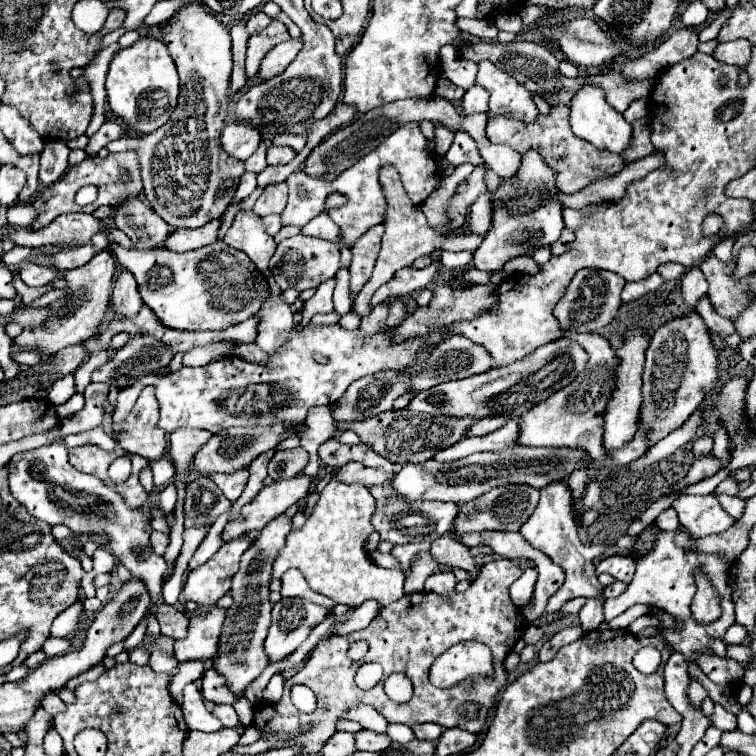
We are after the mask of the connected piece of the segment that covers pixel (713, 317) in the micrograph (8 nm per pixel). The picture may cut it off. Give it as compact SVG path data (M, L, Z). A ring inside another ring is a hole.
M702 299L702 301L698 303L698 311L700 311L704 323L708 325L708 329L710 329L712 333L720 335L722 339L726 339L726 337L730 337L732 333L736 333L734 323L732 323L730 319L724 319L722 315L716 315L716 311L714 311L712 305L708 303L708 299Z

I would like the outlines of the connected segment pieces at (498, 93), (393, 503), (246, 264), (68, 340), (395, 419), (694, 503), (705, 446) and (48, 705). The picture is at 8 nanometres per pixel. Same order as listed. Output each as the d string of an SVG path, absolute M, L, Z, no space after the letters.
M482 61L478 63L480 71L476 77L476 83L488 89L490 93L490 111L488 113L510 113L518 119L530 121L538 115L538 109L530 97L530 91L516 83L508 73L500 71L494 63Z
M370 485L370 495L376 501L374 511L374 529L380 533L382 539L400 545L400 543L420 543L420 541L434 541L446 535L452 529L452 521L456 519L458 507L454 503L438 503L438 501L406 501L388 485Z
M216 241L188 253L174 253L164 247L140 251L136 247L126 249L119 244L111 245L110 251L124 269L132 271L138 281L142 301L154 311L158 321L170 329L226 329L252 317L268 297L268 283L262 275L254 277L256 269L248 255L224 241Z
M98 259L98 263L86 263L84 267L66 271L64 273L64 279L68 283L66 295L50 305L52 313L42 325L24 329L14 343L20 347L36 349L40 355L52 355L64 347L70 347L72 343L82 343L86 339L98 337L102 319L110 307L114 271L116 271L116 259L114 261Z
M410 409L402 411L386 411L372 419L364 421L350 421L342 423L342 429L352 429L358 433L360 441L370 445L378 455L386 457L390 463L406 465L406 463L424 463L430 461L438 451L458 443L466 437L468 429L476 423L474 417L450 417L450 415L428 415L428 413L414 413Z
M680 495L672 507L680 517L680 525L684 525L696 539L722 533L734 523L714 495Z
M702 435L702 437L696 437L694 445L692 445L692 451L696 457L704 455L706 451L712 451L712 435Z
M48 693L48 695L44 695L44 697L40 699L40 707L46 709L46 711L54 717L54 715L58 715L60 711L64 711L66 705L64 705L64 701L62 701L56 693Z

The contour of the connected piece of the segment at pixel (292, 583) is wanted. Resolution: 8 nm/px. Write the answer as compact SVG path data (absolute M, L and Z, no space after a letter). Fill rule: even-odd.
M294 569L294 573L290 571L290 573L286 575L286 581L282 581L280 595L282 595L282 597L304 597L304 599L308 599L308 601L312 601L312 603L320 603L320 605L326 605L326 607L332 605L332 601L328 601L326 597L314 593L314 591L308 587L304 575L302 575L300 571L296 571L296 569Z

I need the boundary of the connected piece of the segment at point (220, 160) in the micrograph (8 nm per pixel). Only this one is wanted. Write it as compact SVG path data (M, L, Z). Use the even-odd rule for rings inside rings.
M188 5L180 9L170 23L162 31L164 43L170 49L170 55L178 67L180 75L180 97L178 107L170 121L156 129L150 135L132 137L122 135L106 145L110 153L117 151L136 151L138 163L142 169L142 183L144 195L154 207L154 211L172 227L202 227L212 219L220 219L226 207L232 203L234 193L240 183L240 175L244 173L244 161L230 157L220 143L220 135L224 129L224 121L228 115L228 85L230 85L230 71L232 71L232 53L230 53L230 35L228 27L222 25L216 15L208 13L204 5Z

